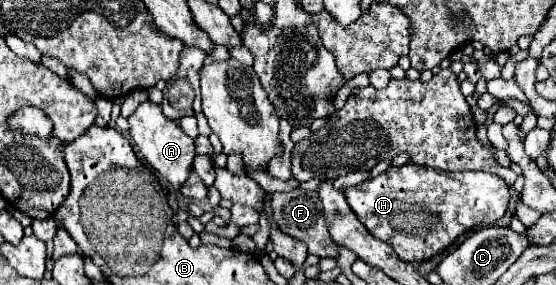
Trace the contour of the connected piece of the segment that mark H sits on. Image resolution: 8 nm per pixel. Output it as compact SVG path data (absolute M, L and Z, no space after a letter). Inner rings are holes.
M413 162L391 166L387 172L343 190L349 206L365 228L389 242L405 262L429 260L459 236L497 222L509 204L509 186L487 172L443 172Z

